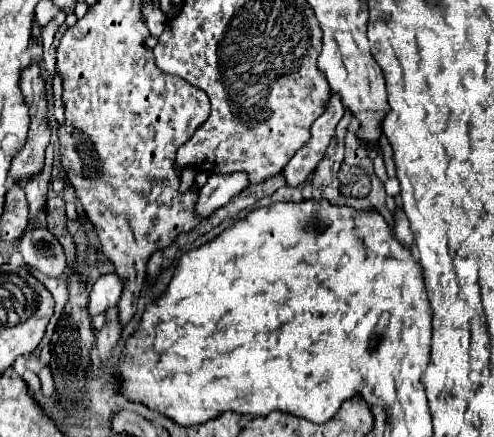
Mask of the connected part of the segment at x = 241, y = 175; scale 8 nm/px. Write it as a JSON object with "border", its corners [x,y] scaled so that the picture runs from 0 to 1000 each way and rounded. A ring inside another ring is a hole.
{"border":[[[494,391],[425,400],[417,423],[405,432],[401,487],[421,497],[433,478],[457,469],[474,446],[482,446],[502,423],[502,400]]]}

